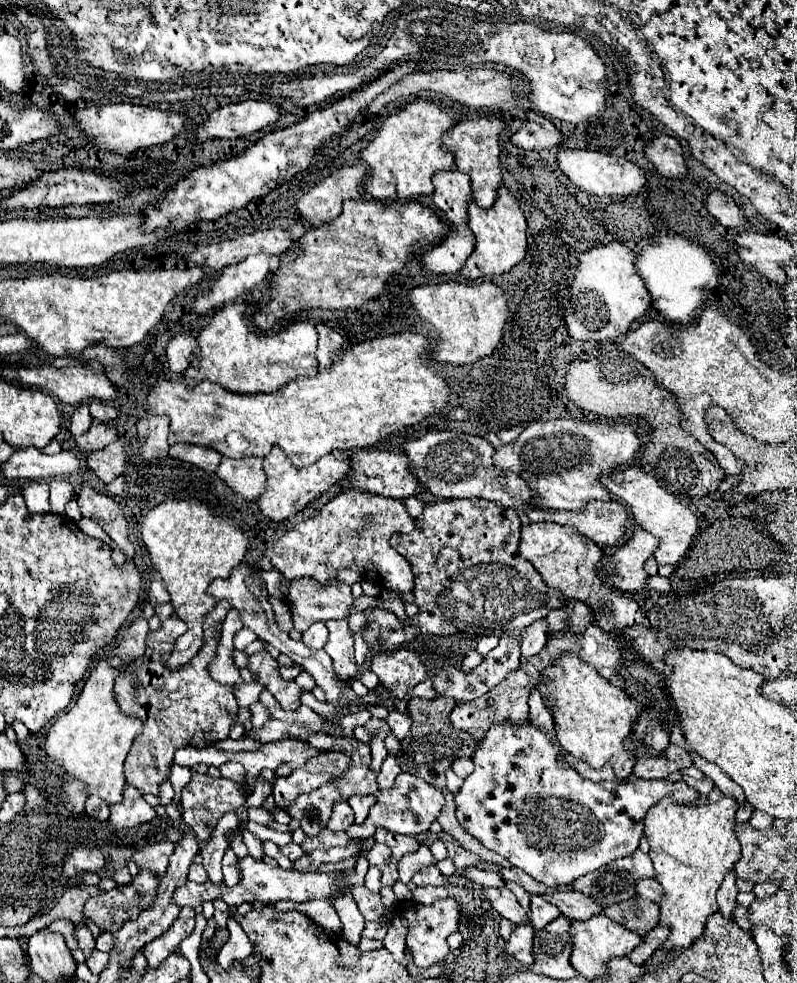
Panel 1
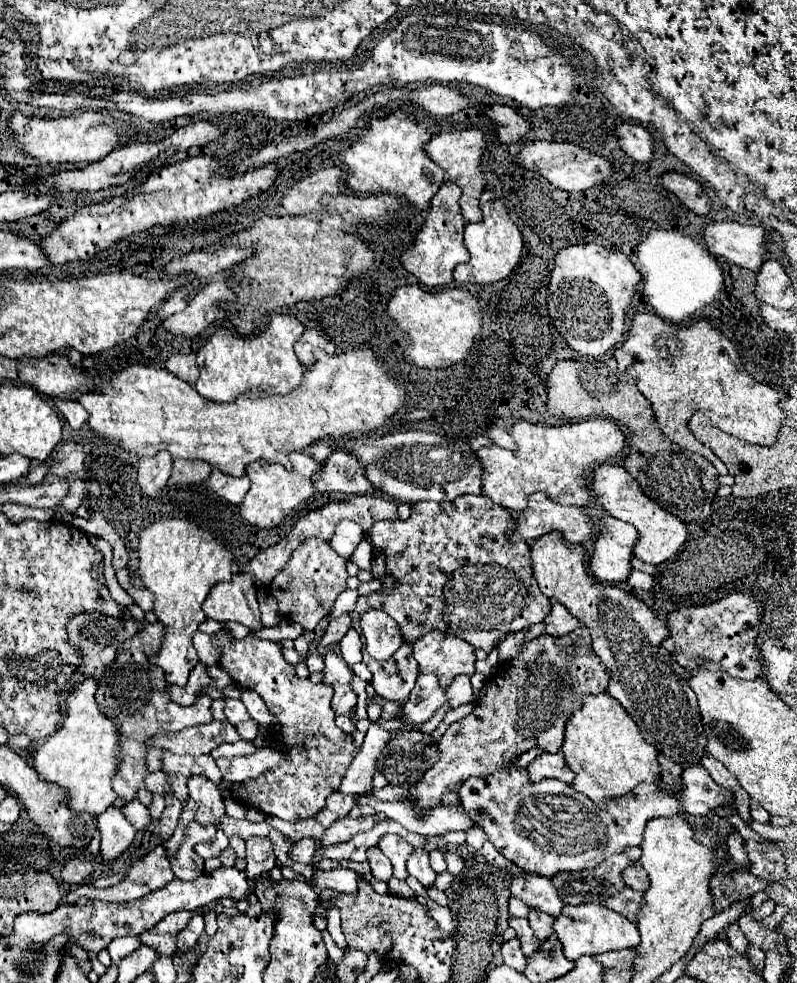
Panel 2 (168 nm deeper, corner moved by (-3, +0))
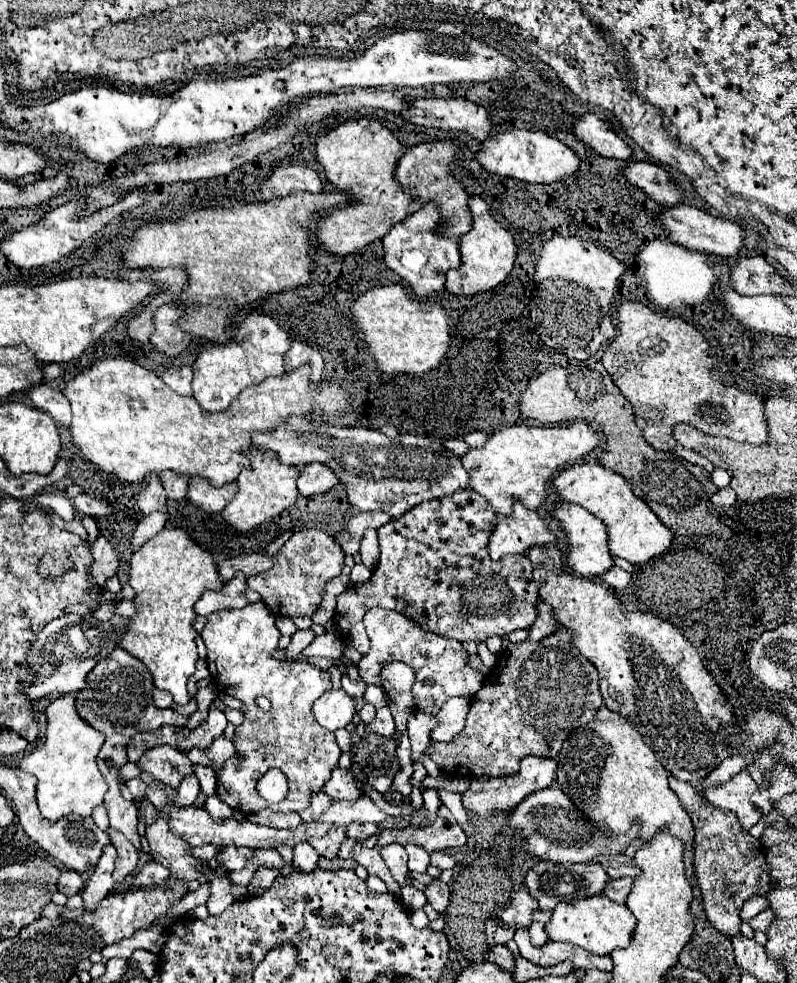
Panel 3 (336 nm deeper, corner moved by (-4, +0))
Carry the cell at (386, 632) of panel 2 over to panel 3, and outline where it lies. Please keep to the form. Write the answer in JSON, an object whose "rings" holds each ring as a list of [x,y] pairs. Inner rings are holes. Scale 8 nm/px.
{"rings":[[[373,607],[365,615],[365,629],[371,639],[369,653],[359,661],[359,675],[367,685],[381,687],[381,671],[393,661],[401,661],[415,671],[415,683],[411,687],[413,705],[419,711],[437,715],[441,705],[451,697],[473,697],[483,683],[483,675],[467,665],[469,653],[455,639],[421,631],[413,621],[391,609]]]}

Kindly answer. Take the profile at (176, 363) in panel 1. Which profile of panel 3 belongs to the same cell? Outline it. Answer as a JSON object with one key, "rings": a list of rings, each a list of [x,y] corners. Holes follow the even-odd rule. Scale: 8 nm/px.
{"rings":[[[173,367],[167,369],[161,379],[165,381],[165,385],[169,385],[169,389],[173,389],[179,395],[191,395],[191,367]]]}

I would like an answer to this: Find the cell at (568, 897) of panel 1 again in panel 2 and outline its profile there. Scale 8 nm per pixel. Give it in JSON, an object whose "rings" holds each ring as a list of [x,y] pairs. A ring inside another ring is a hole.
{"rings":[[[526,873],[524,877],[514,877],[510,883],[510,891],[514,897],[522,899],[530,907],[536,907],[552,917],[558,917],[562,907],[566,905],[552,881],[540,875]]]}

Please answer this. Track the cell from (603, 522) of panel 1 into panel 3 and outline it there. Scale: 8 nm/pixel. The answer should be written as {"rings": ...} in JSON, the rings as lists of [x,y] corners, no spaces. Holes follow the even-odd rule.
{"rings":[[[521,501],[513,503],[513,513],[509,517],[497,519],[487,549],[493,561],[499,561],[503,555],[525,553],[527,549],[539,545],[555,545],[557,537],[547,527],[543,517],[537,511],[527,509]]]}

